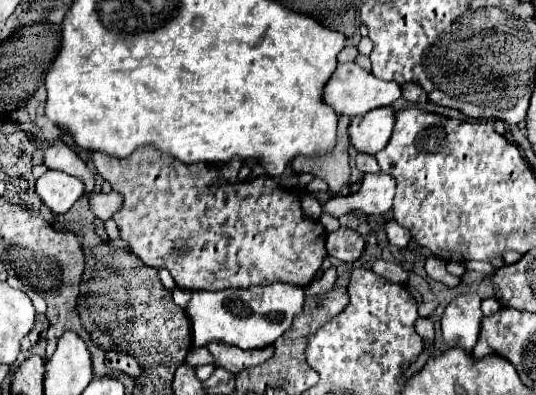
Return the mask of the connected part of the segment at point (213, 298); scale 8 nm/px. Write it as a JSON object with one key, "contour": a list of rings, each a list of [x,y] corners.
{"contour":[[[270,284],[256,288],[226,288],[218,292],[196,290],[188,304],[194,346],[206,346],[212,340],[238,346],[242,350],[266,348],[276,342],[292,324],[292,318],[304,306],[304,288],[292,284]]]}

